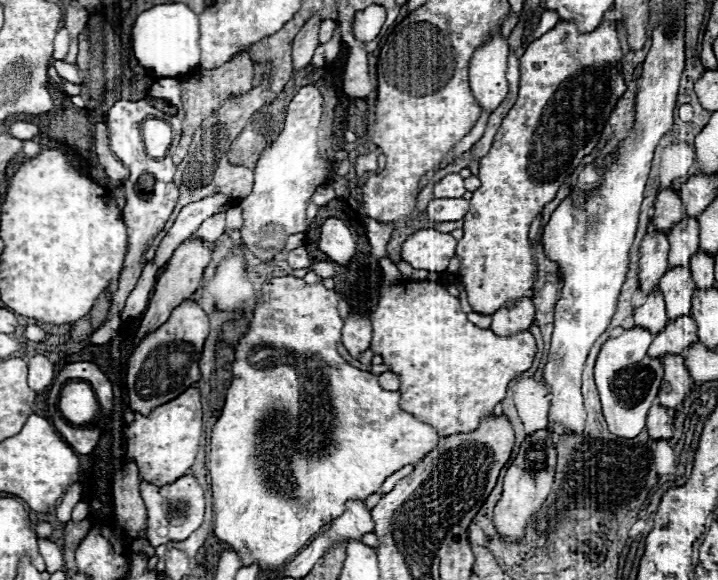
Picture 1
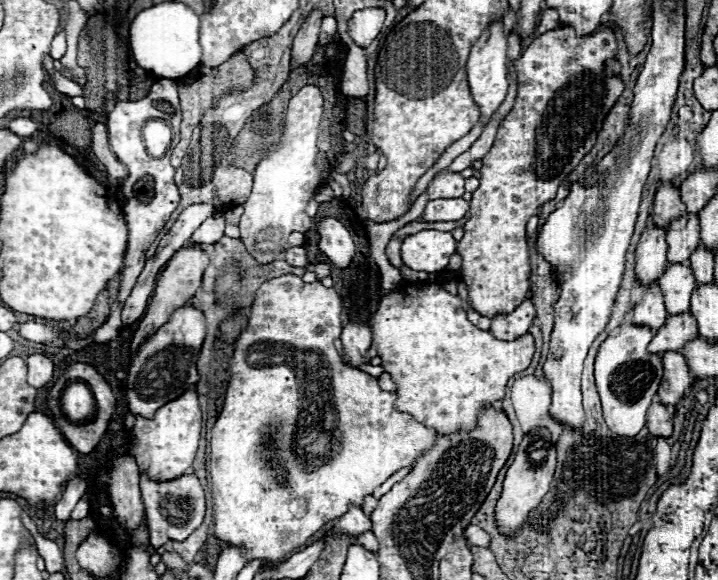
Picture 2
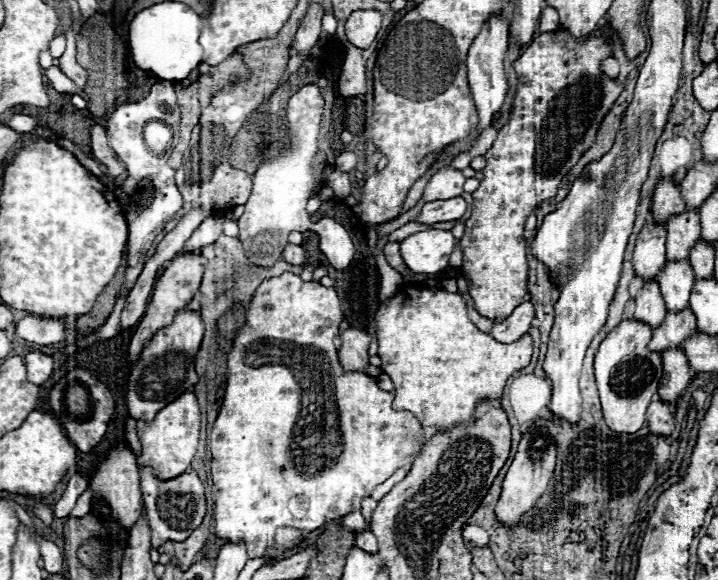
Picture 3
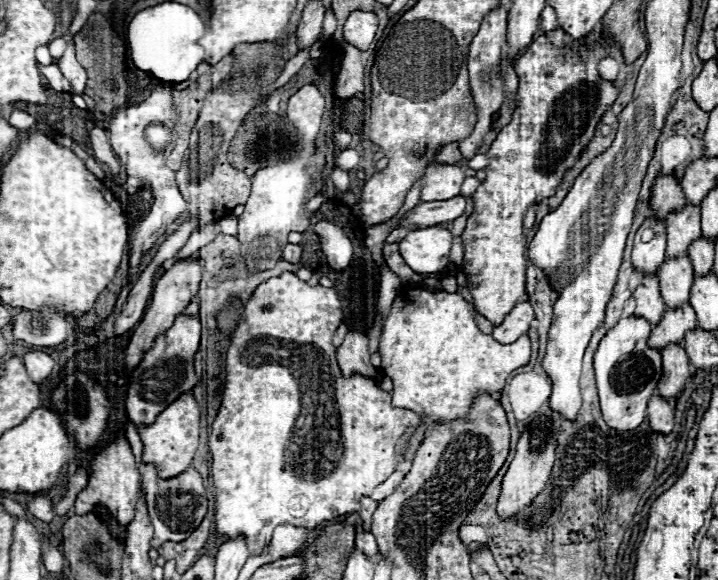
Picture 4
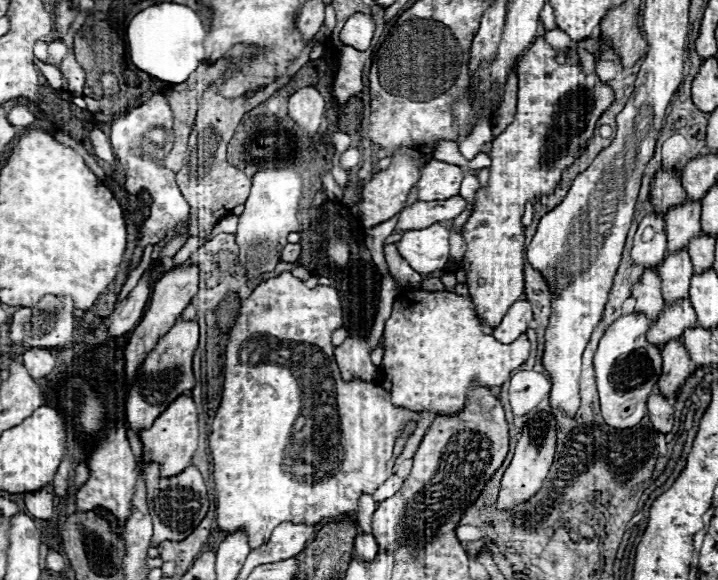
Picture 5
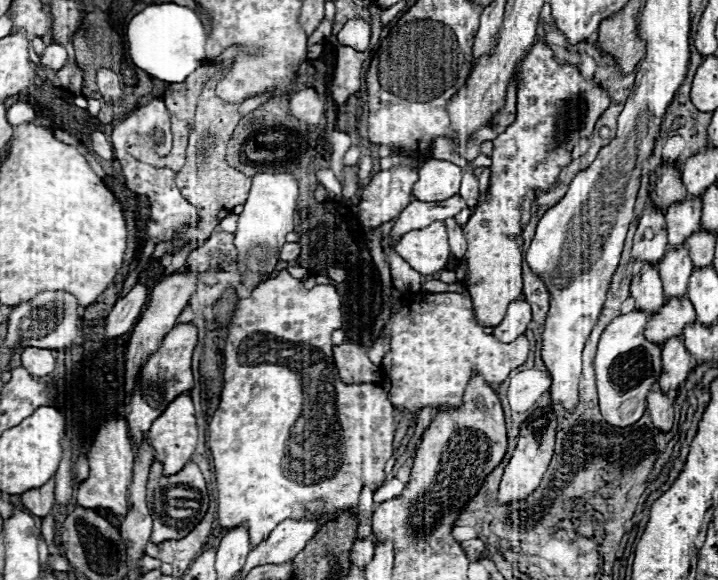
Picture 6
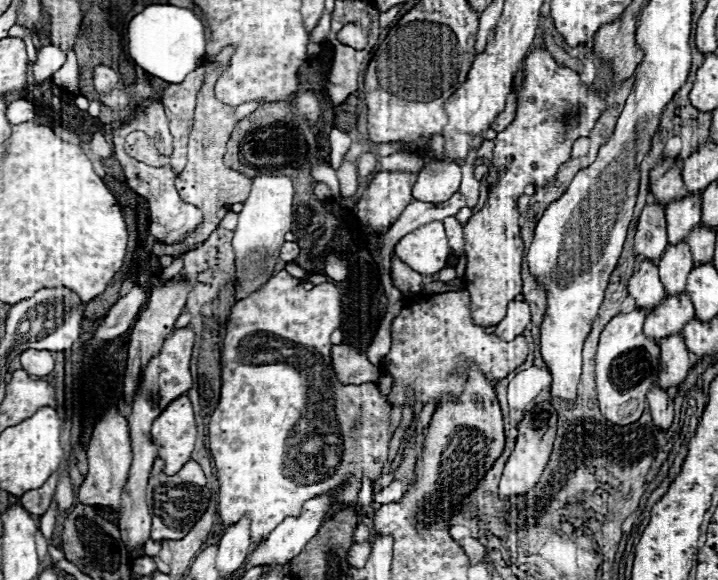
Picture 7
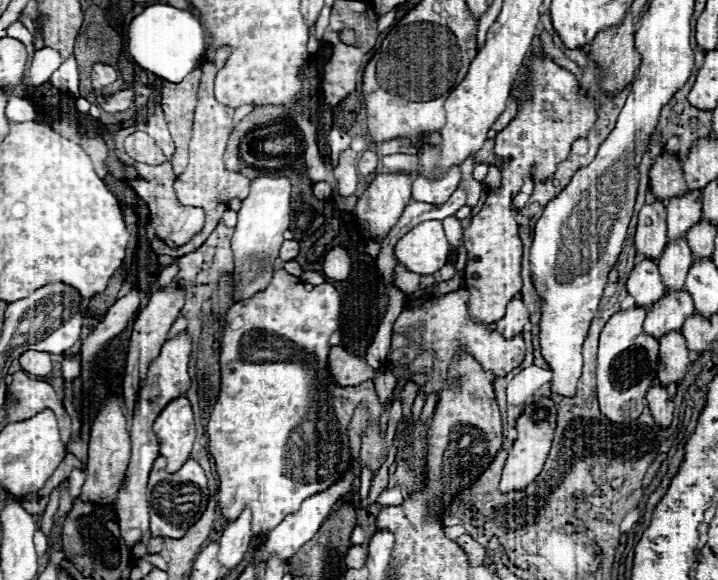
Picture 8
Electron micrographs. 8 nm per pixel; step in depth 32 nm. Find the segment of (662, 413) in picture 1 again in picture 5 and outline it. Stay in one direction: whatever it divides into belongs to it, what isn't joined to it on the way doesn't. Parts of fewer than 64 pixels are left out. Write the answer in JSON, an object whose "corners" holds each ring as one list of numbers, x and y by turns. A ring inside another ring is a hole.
{"corners":[[652,392,652,396,648,396,648,414,650,414,652,426,658,432,664,432,666,434,666,432,672,430,674,408,666,400,666,396,662,396,660,392]]}

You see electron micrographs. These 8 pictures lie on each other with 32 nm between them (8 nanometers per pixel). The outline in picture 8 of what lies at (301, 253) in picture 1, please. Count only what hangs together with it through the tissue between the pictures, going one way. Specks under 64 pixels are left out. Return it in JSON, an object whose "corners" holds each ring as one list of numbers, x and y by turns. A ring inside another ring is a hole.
{"corners":[[284,240,284,244,280,246,280,258,286,260,294,260,298,256,298,242,296,240]]}

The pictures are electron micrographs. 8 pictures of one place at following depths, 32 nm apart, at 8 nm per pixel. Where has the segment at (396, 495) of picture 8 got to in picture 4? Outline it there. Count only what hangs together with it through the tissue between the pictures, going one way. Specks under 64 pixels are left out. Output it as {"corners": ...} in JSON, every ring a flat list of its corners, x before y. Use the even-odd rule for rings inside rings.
{"corners":[[396,470,384,484,380,484,376,490,374,490,374,494,372,494,372,498,376,500,376,502,380,502,380,500,384,500,386,496,390,496,398,486,400,486,400,482,402,482,402,478,404,478,404,474,400,472,400,470]]}

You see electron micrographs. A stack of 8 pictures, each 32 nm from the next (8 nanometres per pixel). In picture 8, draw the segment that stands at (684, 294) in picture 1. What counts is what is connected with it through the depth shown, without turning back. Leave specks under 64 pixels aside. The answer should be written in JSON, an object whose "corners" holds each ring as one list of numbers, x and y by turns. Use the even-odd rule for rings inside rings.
{"corners":[[680,236,680,240,672,240,666,244,662,256,658,258,658,268,668,290,684,288,690,264,692,264,692,252,684,236]]}

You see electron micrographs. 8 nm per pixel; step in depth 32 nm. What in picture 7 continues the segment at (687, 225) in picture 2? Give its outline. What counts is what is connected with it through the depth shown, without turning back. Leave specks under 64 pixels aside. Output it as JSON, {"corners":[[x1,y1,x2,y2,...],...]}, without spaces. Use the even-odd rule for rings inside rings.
{"corners":[[688,194,682,200,672,200,670,204,666,204,670,244,682,242,688,236,688,232,700,224,700,210,702,210,700,194]]}

